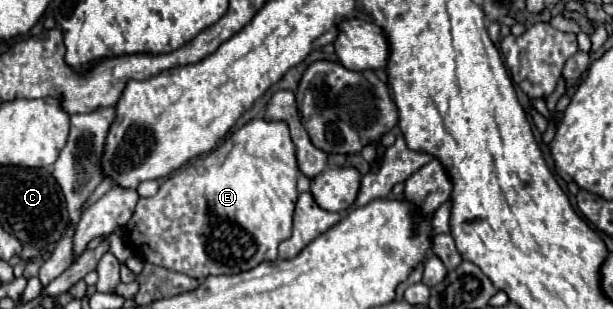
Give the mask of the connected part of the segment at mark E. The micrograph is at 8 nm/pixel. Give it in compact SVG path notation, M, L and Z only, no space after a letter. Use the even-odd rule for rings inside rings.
M263 118L249 120L207 156L193 160L173 176L165 178L155 196L139 198L135 214L127 224L129 240L141 250L147 262L183 272L197 280L211 274L251 270L265 260L275 260L279 242L291 236L293 208L299 196L297 176L295 144L291 142L287 122L267 122Z

